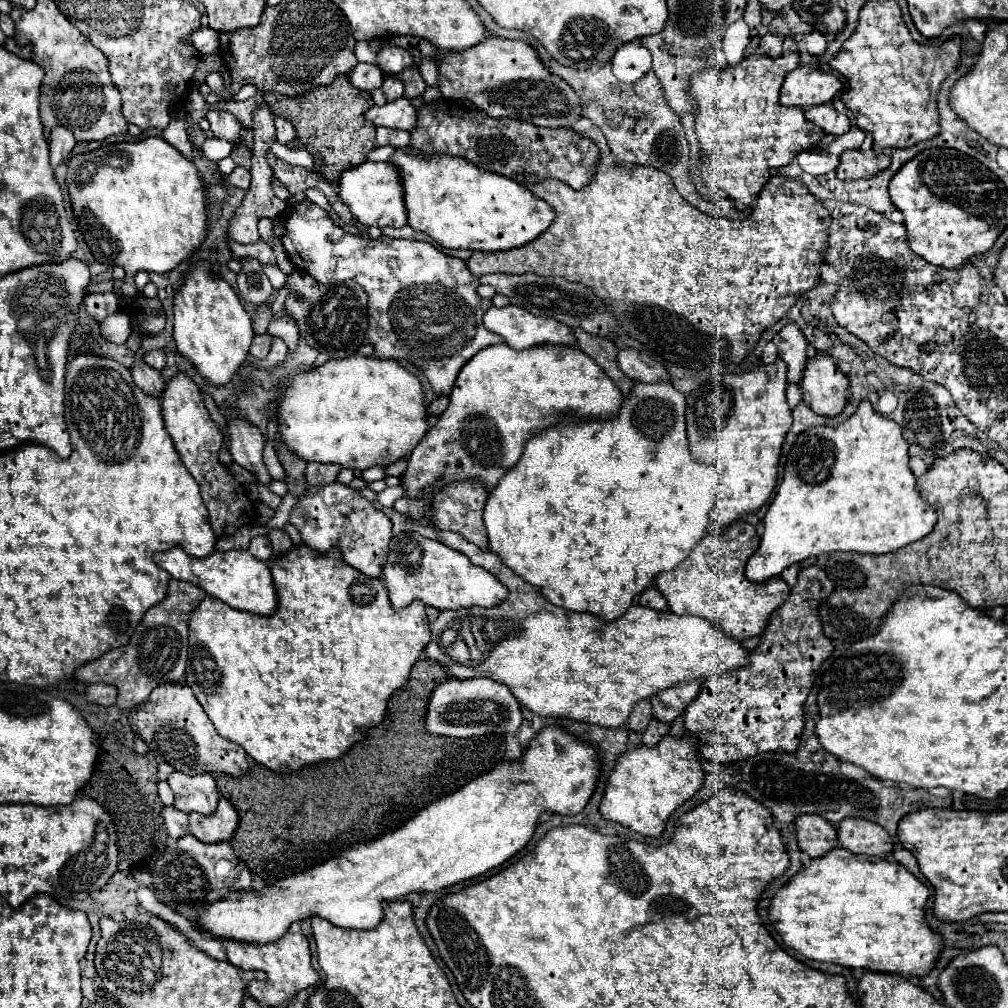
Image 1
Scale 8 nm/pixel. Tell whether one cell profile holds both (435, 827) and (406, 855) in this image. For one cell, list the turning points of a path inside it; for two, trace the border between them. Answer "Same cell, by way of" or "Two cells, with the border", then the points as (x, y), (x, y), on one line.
Same cell, by way of (404, 843)

